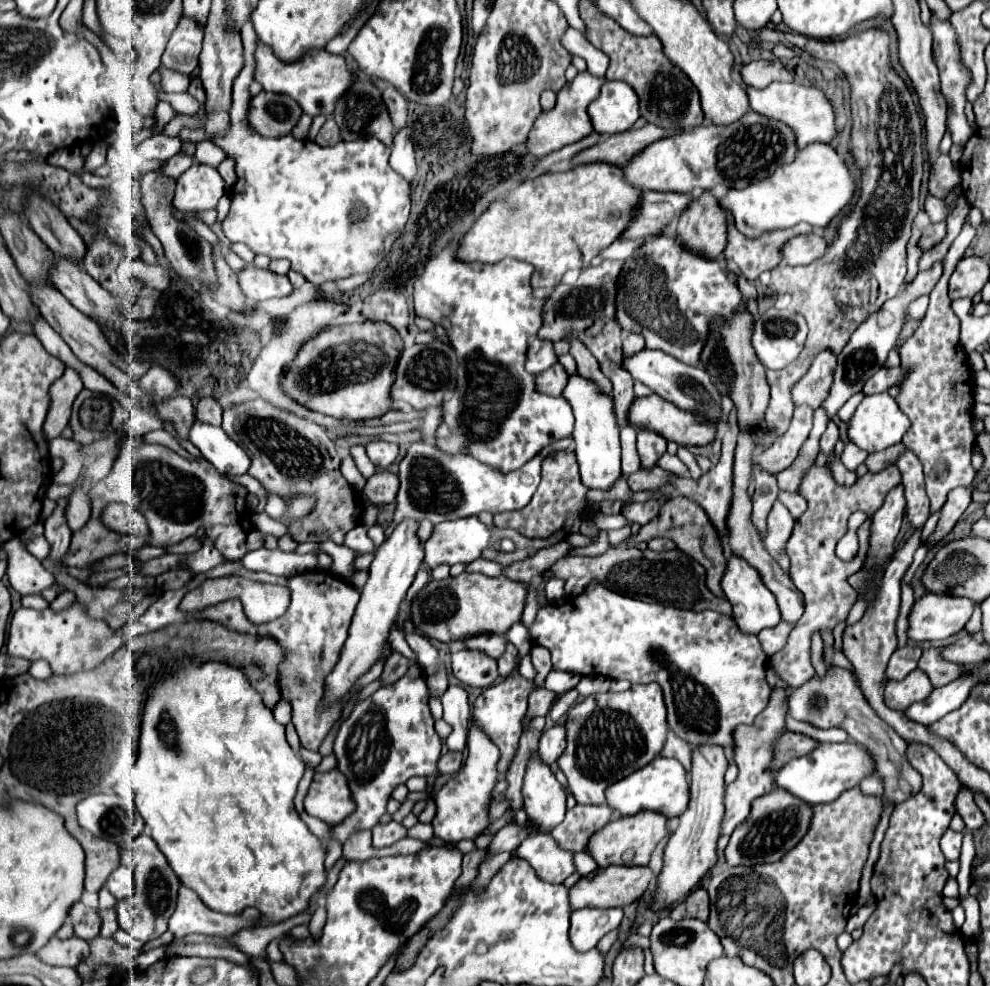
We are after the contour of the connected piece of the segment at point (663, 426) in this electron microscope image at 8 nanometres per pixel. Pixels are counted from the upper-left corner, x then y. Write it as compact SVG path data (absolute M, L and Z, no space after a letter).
M649 394L649 396L637 396L631 402L631 410L627 420L631 420L631 426L637 430L653 430L659 432L659 436L663 436L665 440L677 442L679 446L705 446L713 440L717 426L711 422L705 422L703 418L695 416L693 412L685 412L681 408L677 408L675 404L669 404L667 400L659 398L657 394Z

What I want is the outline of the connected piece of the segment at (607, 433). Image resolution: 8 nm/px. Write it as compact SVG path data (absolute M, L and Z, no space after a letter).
M579 374L569 378L563 392L565 400L571 404L575 414L575 456L579 462L579 476L583 486L609 490L621 476L621 446L619 446L619 426L613 414L613 400L597 390L597 386Z

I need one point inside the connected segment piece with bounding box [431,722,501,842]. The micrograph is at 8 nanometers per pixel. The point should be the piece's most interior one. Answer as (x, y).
(463, 802)

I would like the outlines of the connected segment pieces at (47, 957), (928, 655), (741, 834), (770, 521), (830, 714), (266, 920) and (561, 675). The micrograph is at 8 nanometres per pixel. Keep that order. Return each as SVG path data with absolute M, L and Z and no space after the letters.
M53 936L37 954L39 954L39 960L43 960L45 964L75 968L81 960L89 956L89 942L77 936L65 938L65 940L59 940L57 936Z
M931 646L923 652L923 656L919 660L919 670L923 670L929 676L933 686L945 686L945 684L953 682L955 678L959 678L961 674L969 672L967 666L939 660L939 648L935 648L935 646Z
M781 788L771 790L753 800L751 816L731 834L731 840L725 848L727 866L755 866L765 862L777 862L789 852L807 832L811 820L811 806L799 798L783 792Z
M777 500L767 516L767 532L763 538L767 552L781 564L785 572L789 572L789 560L783 554L783 504Z
M833 668L825 674L823 680L813 676L809 682L805 682L797 692L789 698L791 714L797 720L811 722L819 728L831 728L839 726L843 728L857 744L863 744L871 756L875 756L875 772L881 776L885 786L885 798L887 802L903 802L909 796L917 794L921 788L921 776L907 764L907 744L901 740L901 736L889 726L879 720L879 716L873 712L873 708L863 698L863 692L857 688L853 676L849 670Z
M184 653L168 654L164 660L175 666L183 663L185 670L165 676L163 680L155 682L145 706L143 706L143 724L141 724L141 742L139 742L139 760L133 770L133 788L135 788L135 802L137 808L145 820L145 826L151 832L151 838L159 846L159 850L165 854L169 866L175 870L181 884L197 892L197 896L207 904L211 910L223 912L223 914L239 914L245 908L257 908L261 912L261 918L257 926L271 926L279 924L283 920L289 920L301 912L305 912L311 906L311 898L325 886L327 874L323 860L327 856L327 850L323 848L323 842L309 832L309 828L303 824L299 814L295 812L293 798L297 792L297 784L305 772L303 760L291 750L291 746L285 740L285 726L275 722L273 712L263 706L261 696L247 684L247 676L239 672L239 668L231 668L227 664L219 662L205 662L201 666L195 666L189 656Z
M551 670L551 674L547 676L544 687L555 694L563 694L571 688L575 688L579 684L583 676L581 674L575 674L575 672L561 672L561 670Z

